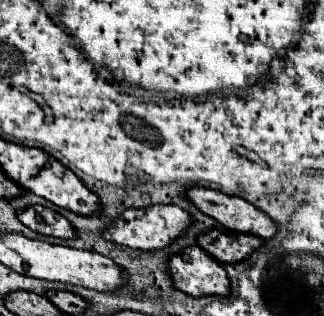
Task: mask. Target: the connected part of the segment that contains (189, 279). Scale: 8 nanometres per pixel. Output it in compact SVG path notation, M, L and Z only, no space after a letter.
M198 245L186 247L184 253L172 255L168 259L168 275L172 277L172 285L176 289L192 297L224 297L230 293L230 281L224 267Z

